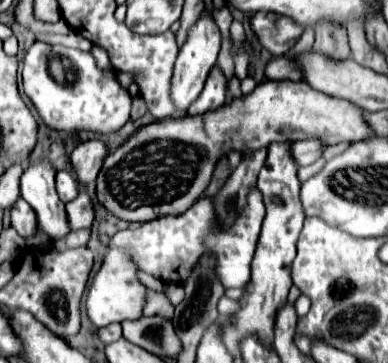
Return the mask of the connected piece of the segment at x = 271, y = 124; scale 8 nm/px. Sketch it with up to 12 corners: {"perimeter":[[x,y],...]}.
{"perimeter":[[266,80],[200,114],[154,120],[110,152],[110,214],[178,216],[216,162],[286,140],[372,136],[362,110]]}

